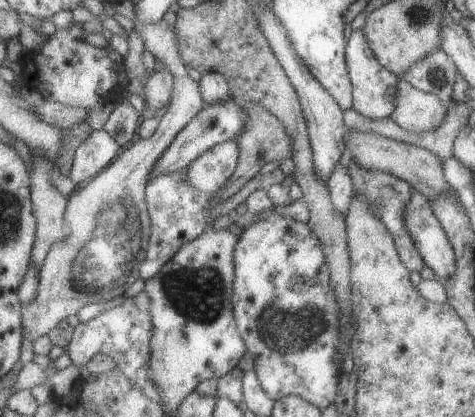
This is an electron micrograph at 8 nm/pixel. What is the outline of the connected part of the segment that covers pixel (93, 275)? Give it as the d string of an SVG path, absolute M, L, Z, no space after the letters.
M133 19L134 30L139 34L143 42L143 48L153 58L159 60L171 76L170 102L167 112L159 119L155 132L145 139L137 139L129 148L118 154L114 161L105 169L102 169L94 178L84 185L80 185L73 193L66 197L67 205L64 212L68 234L65 240L53 244L47 252L43 265L39 269L37 294L31 300L29 306L20 306L22 336L35 341L39 336L47 335L48 332L59 325L67 316L75 315L79 308L89 304L107 302L114 297L124 295L125 290L137 280L139 266L144 262L145 250L151 230L151 218L147 214L145 206L144 189L148 182L149 172L153 170L153 164L157 158L171 144L173 138L180 132L189 120L204 108L199 86L187 75L187 68L181 62L179 50L177 50L177 38L175 28L166 20L157 22L141 22Z

